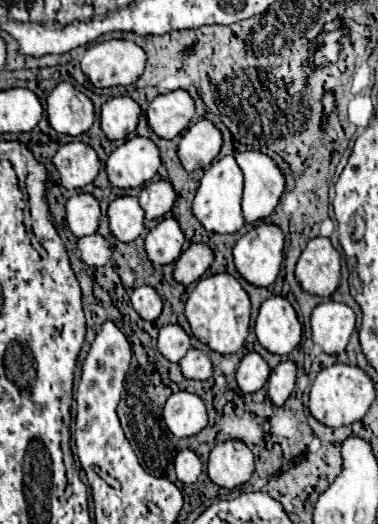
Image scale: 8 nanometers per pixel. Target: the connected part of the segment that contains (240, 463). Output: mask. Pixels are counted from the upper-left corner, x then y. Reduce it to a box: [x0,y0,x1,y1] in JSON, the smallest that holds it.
[208,440,254,488]

